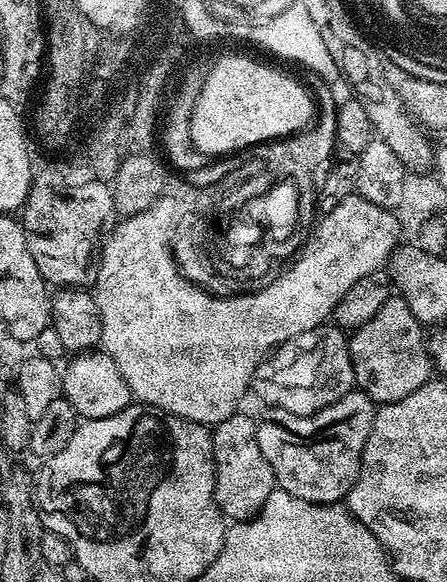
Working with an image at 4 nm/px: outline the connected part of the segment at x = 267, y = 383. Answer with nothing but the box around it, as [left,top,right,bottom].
[260,326,356,416]

